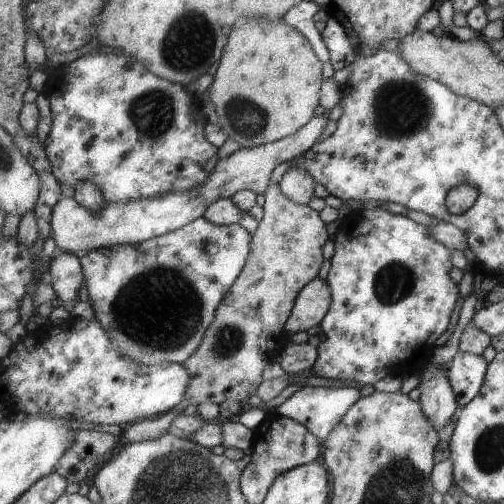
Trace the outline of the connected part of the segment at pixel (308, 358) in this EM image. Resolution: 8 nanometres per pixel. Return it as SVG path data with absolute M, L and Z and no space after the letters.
M289 342L276 360L288 374L301 375L305 370L314 368L314 364L319 360L319 355L318 347L311 346L309 342L303 344Z

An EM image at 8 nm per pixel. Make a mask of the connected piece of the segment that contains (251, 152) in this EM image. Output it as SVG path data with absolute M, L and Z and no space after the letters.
M316 114L301 130L283 140L253 148L240 148L222 158L207 182L193 190L179 190L135 202L106 202L101 210L90 211L75 197L63 197L52 207L51 230L58 251L82 255L103 246L139 244L162 234L183 228L185 224L205 216L209 222L232 225L241 222L247 212L241 210L232 196L245 189L265 195L271 181L295 156L303 155L321 136L328 118Z

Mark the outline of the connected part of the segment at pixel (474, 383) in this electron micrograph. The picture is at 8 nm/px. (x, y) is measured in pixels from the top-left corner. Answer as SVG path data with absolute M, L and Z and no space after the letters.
M461 350L449 362L449 378L458 397L459 406L469 404L482 389L490 362L483 356Z

